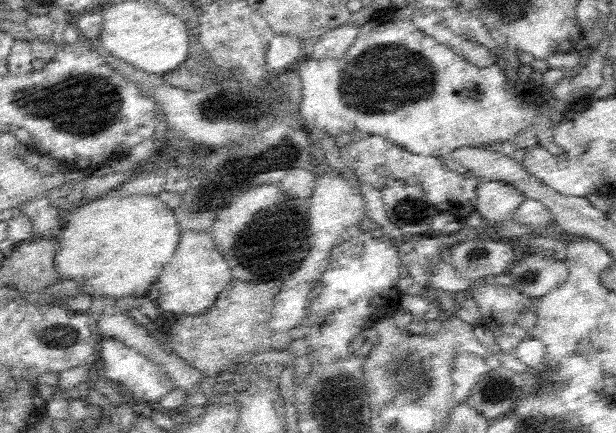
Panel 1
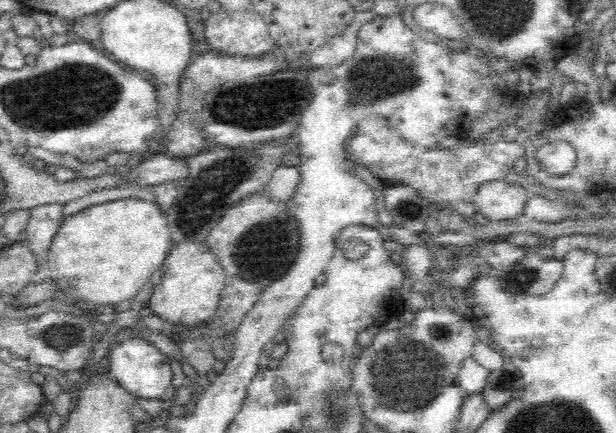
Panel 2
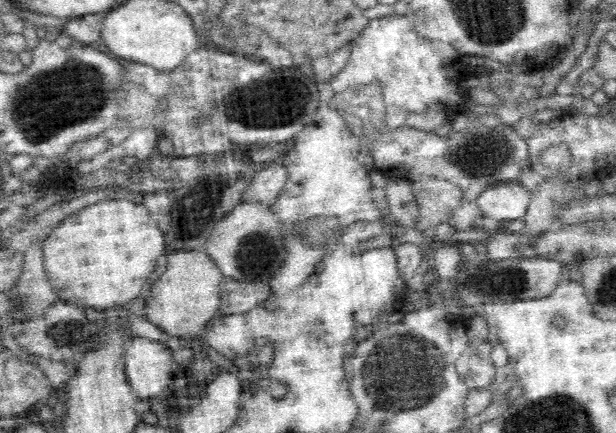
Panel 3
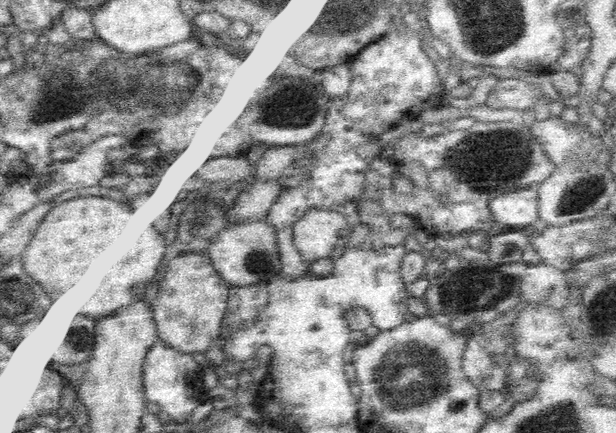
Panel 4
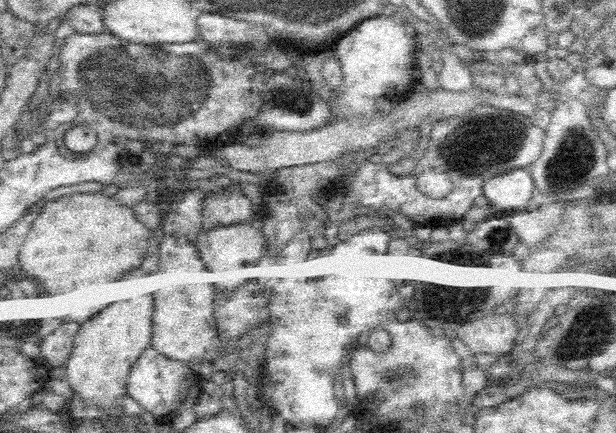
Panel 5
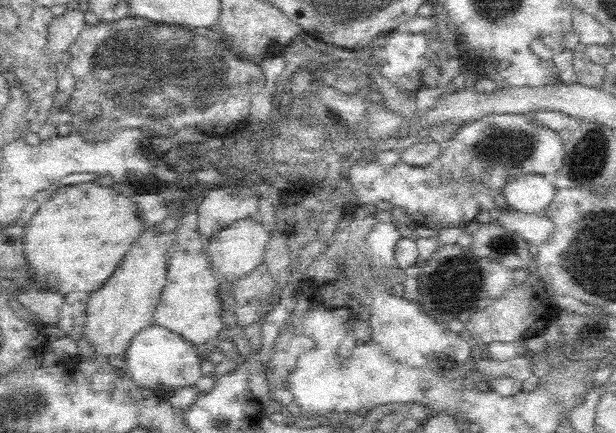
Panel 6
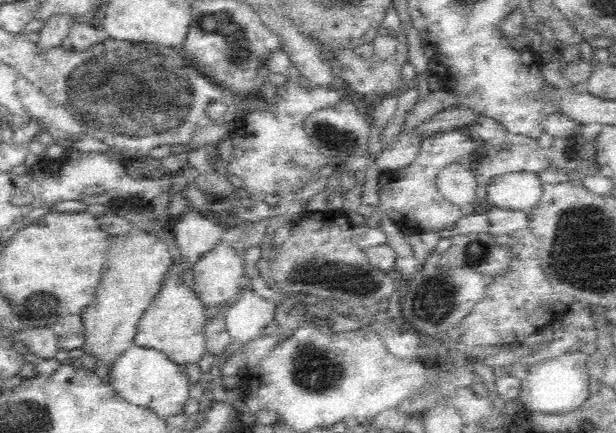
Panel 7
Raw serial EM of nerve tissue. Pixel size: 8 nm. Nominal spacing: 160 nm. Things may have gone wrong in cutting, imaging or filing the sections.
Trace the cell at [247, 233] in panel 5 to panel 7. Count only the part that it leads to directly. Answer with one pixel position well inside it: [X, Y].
[218, 279]

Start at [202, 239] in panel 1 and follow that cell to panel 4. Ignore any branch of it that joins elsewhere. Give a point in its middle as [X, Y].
[188, 314]

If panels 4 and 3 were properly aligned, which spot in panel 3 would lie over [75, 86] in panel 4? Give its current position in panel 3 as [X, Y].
[83, 91]

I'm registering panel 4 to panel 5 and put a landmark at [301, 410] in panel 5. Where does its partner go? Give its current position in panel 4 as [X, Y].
[309, 406]

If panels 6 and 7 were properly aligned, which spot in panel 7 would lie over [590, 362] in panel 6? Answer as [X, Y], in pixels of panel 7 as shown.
[583, 360]

